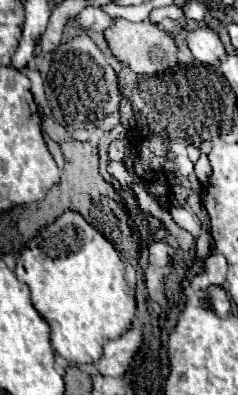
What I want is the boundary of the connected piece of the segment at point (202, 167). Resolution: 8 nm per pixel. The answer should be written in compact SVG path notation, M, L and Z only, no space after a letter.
M201 154L199 162L195 164L195 174L197 174L197 178L199 178L201 184L205 184L205 182L209 180L209 176L211 176L211 166L209 166L209 160L207 160L205 154Z

